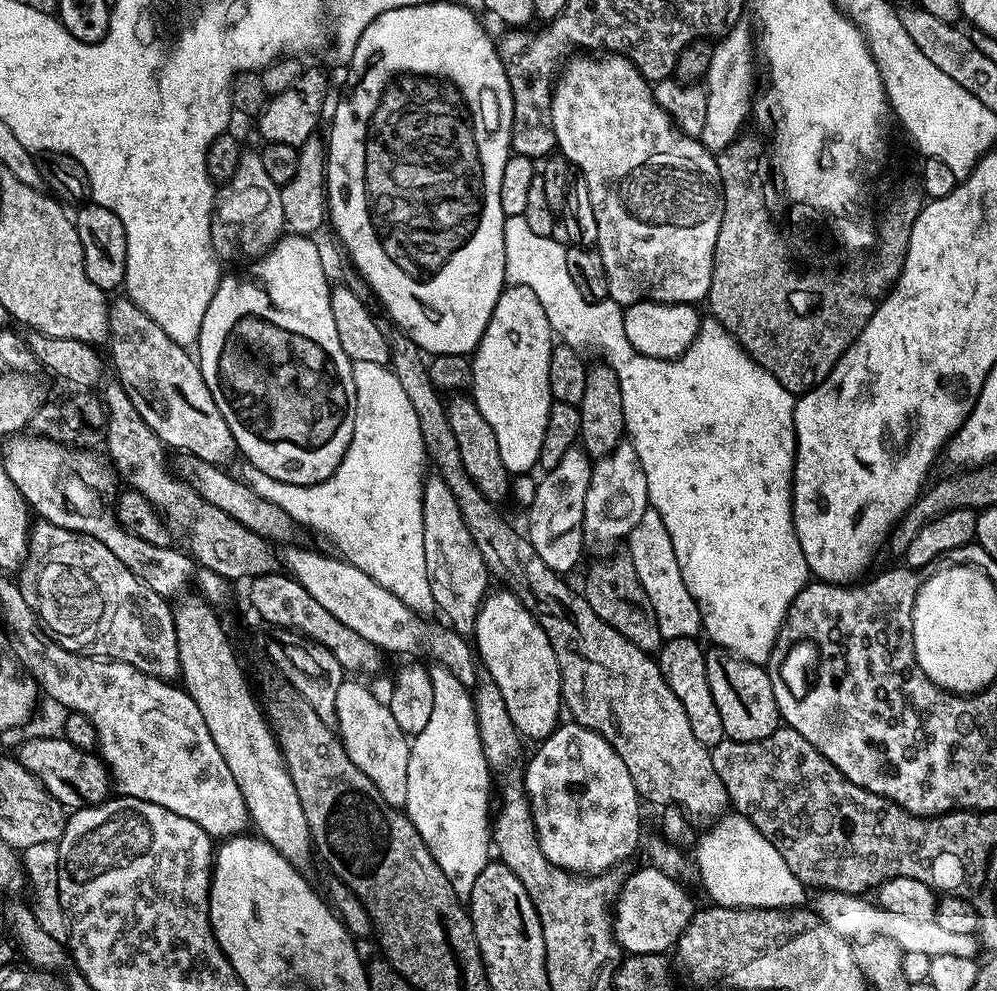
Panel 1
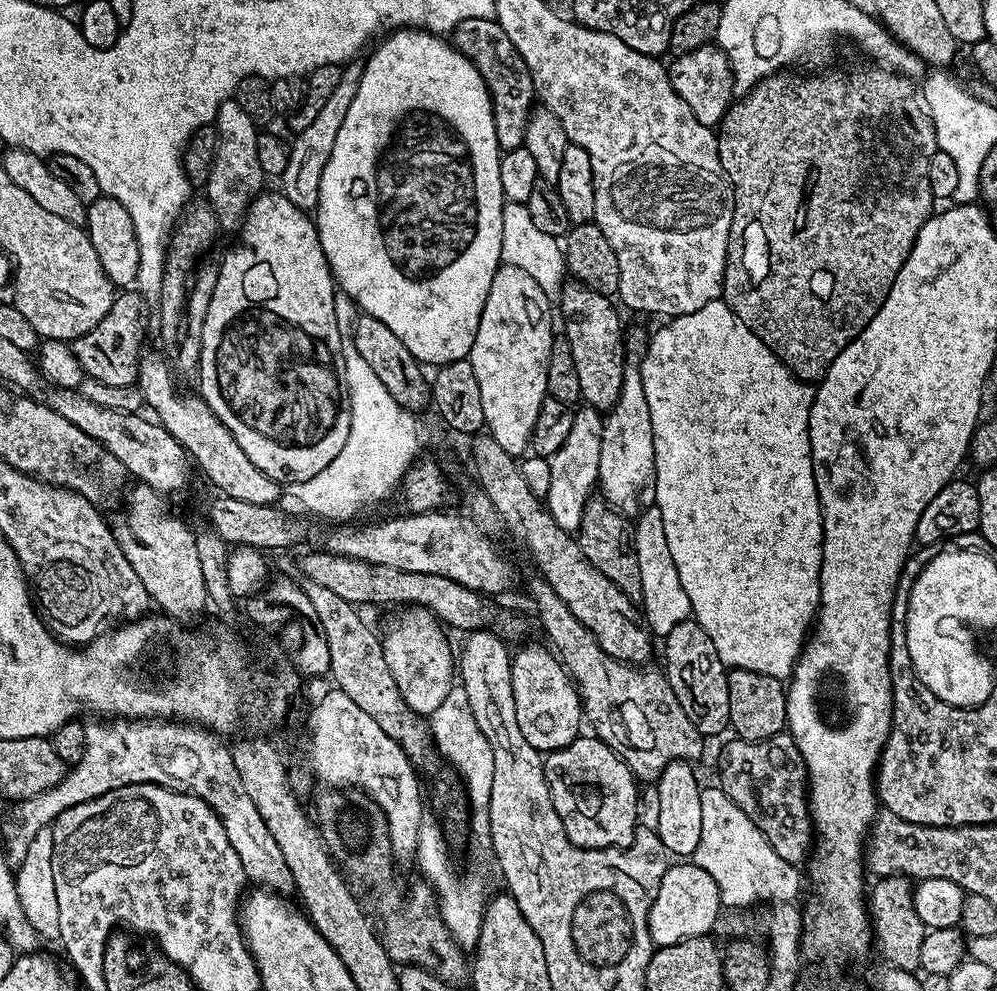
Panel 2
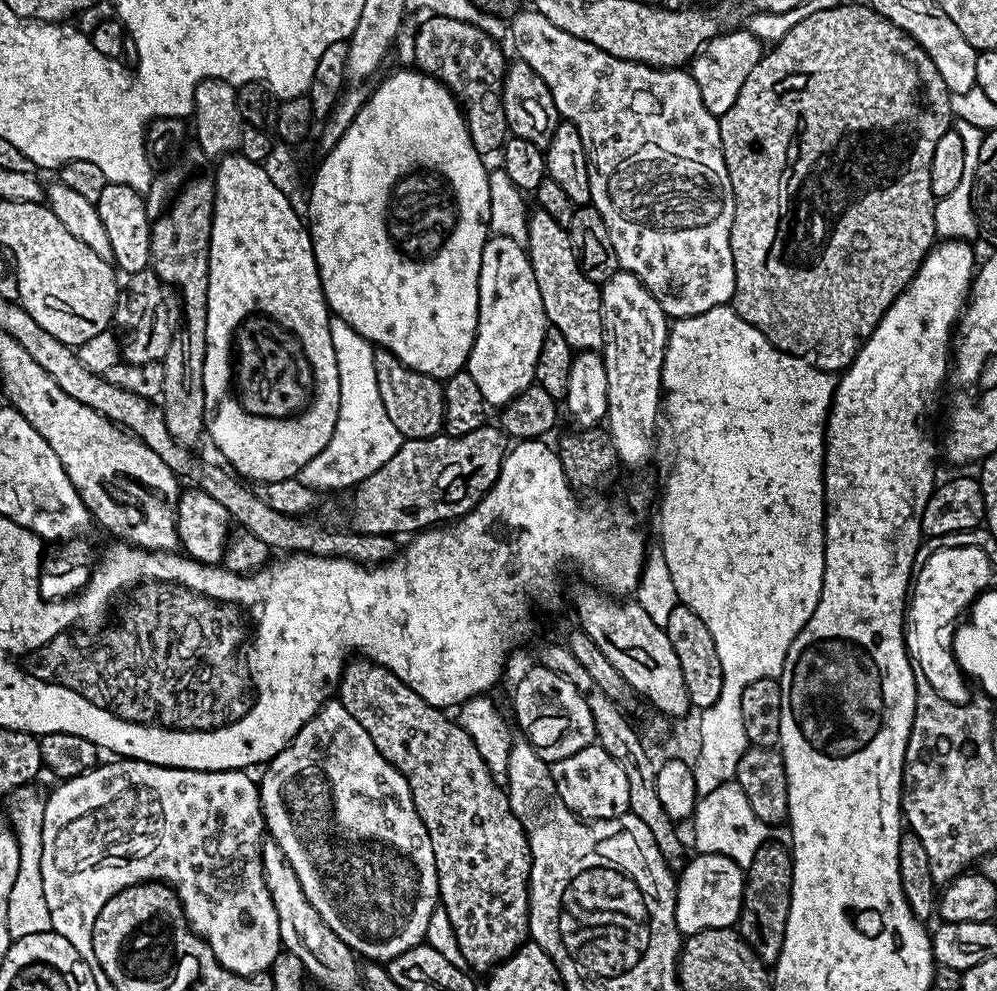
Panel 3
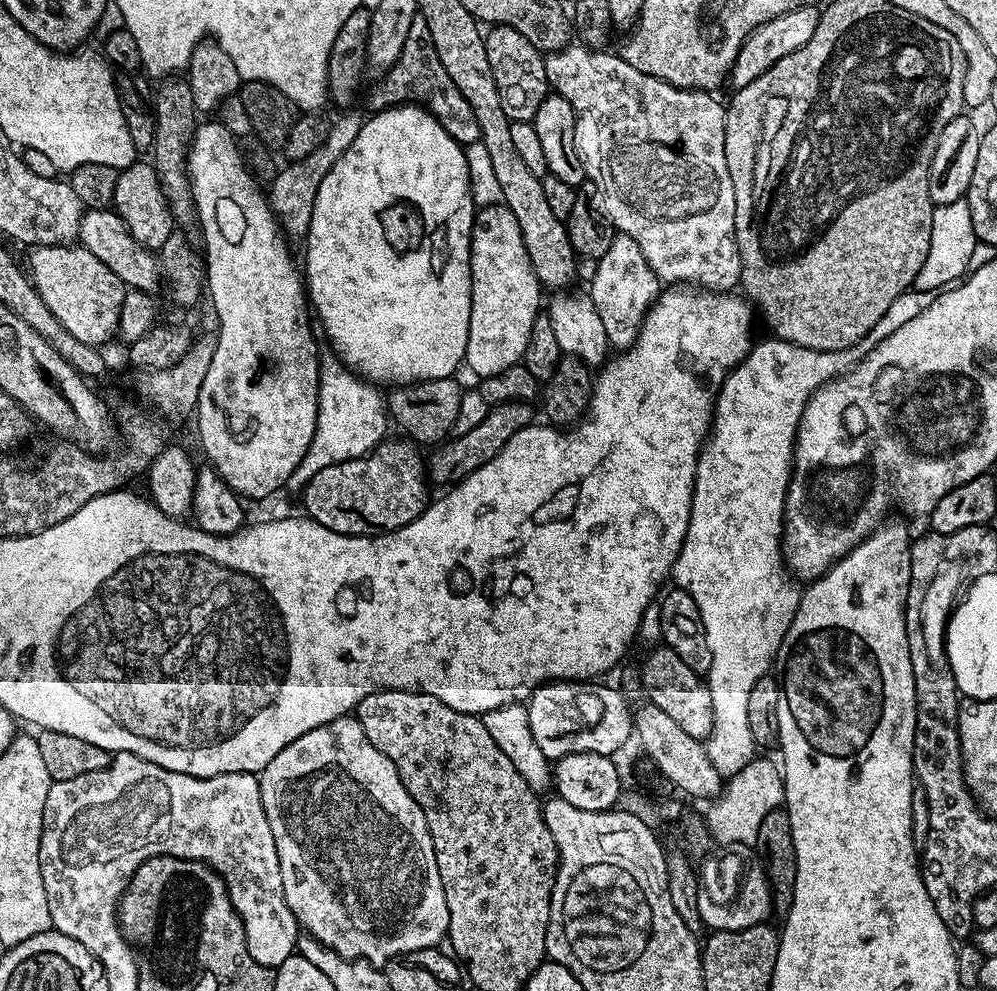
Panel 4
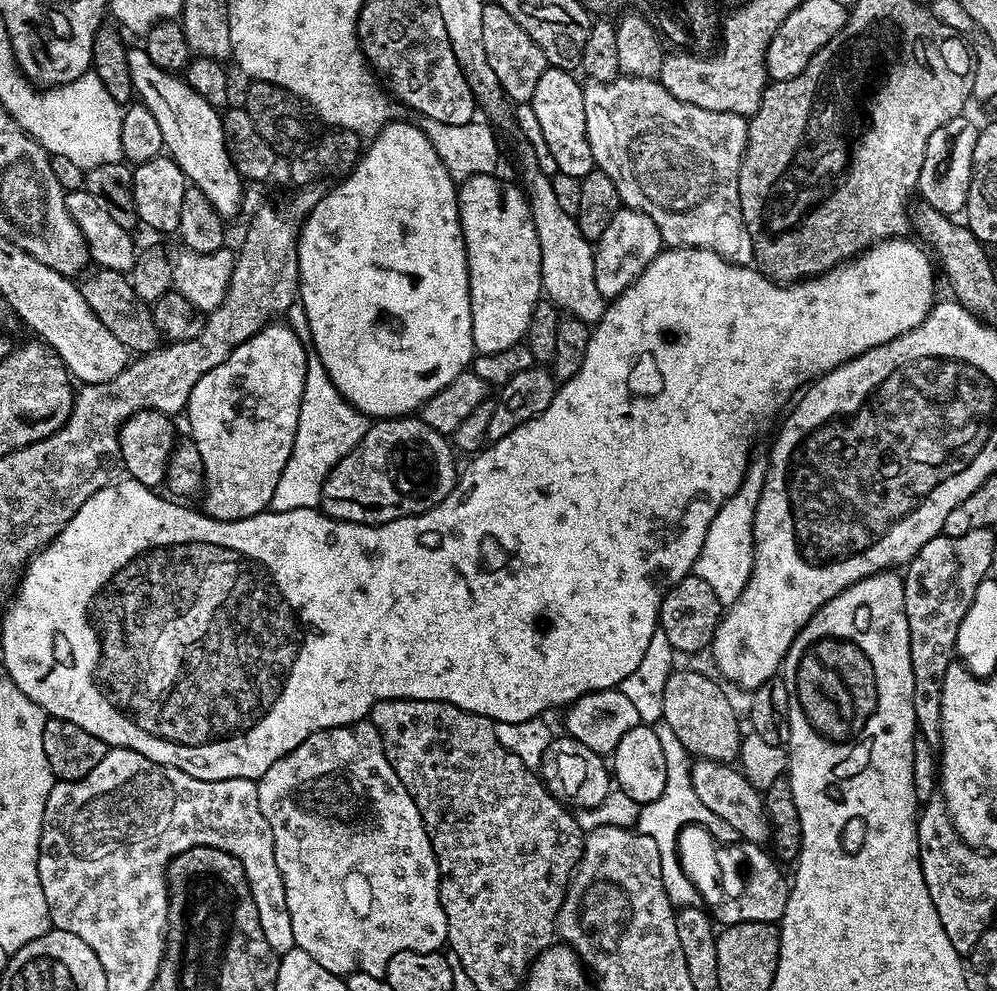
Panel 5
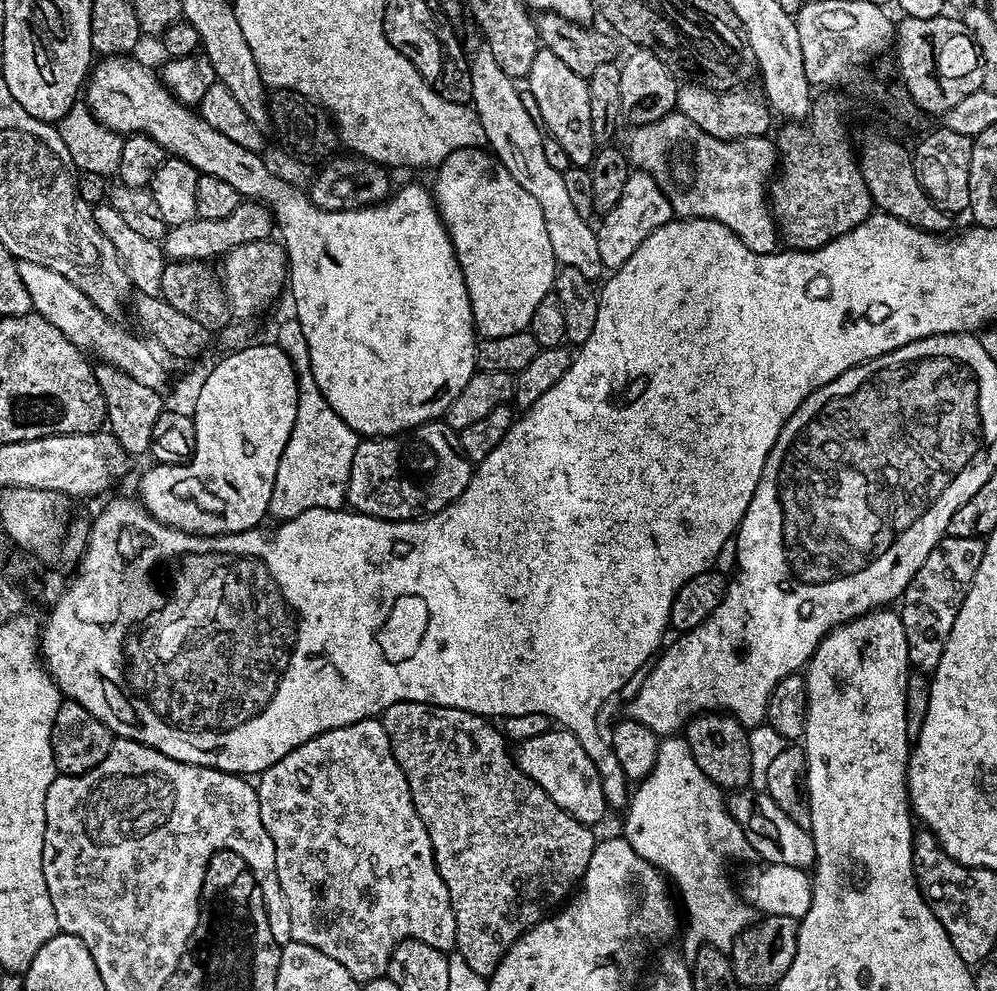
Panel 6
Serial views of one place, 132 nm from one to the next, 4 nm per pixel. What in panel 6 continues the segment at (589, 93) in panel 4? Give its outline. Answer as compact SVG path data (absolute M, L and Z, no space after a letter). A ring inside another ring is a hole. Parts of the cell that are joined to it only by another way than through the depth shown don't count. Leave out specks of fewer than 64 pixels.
M679 110L662 117L653 124L641 124L631 129L626 145L629 161L639 171L649 172L666 194L673 213L689 220L716 220L731 230L750 250L758 254L775 252L778 248L778 229L770 211L768 189L778 168L778 149L768 136L755 136L745 140L723 140L706 134L702 126L694 126Z

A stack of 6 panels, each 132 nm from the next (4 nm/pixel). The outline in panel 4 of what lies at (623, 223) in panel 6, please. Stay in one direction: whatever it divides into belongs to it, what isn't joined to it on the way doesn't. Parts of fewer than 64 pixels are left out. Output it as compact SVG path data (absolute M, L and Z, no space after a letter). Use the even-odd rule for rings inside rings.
M623 234L614 236L613 244L594 266L596 273L592 276L590 295L594 310L598 310L598 318L602 318L608 343L616 350L631 348L644 324L644 316L662 291L660 279L650 268L650 262L646 262L638 242Z

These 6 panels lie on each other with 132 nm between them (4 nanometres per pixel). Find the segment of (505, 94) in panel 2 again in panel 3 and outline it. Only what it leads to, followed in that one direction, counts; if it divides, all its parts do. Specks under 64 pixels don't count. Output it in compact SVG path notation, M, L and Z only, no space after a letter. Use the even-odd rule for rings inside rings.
M435 14L427 17L420 24L416 37L412 40L412 56L416 59L415 67L436 80L441 80L444 85L452 91L456 101L460 104L460 110L464 113L464 121L470 134L470 142L481 154L488 152L499 153L503 149L505 140L510 133L506 122L506 113L503 109L503 82L507 74L509 61L504 60L504 52L499 48L497 41L485 38L479 27L468 24L464 20L455 20L449 16L437 16Z

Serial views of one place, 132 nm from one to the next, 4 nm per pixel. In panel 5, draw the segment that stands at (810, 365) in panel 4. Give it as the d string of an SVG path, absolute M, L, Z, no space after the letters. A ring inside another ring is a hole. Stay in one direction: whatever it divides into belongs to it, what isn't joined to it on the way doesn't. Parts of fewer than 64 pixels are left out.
M753 459L749 463L740 488L720 507L714 522L710 522L710 530L706 530L706 542L702 542L702 550L696 559L695 576L710 585L710 590L718 594L720 603L724 606L740 597L752 573L756 553L754 514L758 510L758 498L764 489L765 471L763 459Z

